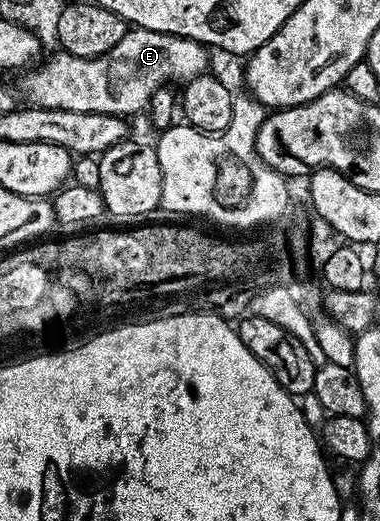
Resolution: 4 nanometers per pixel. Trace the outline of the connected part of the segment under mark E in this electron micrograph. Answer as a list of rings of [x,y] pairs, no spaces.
[[[138,26],[126,30],[115,49],[94,59],[75,57],[63,50],[58,50],[56,54],[49,60],[46,58],[38,62],[20,76],[20,94],[25,94],[30,104],[47,109],[71,109],[71,113],[130,117],[136,111],[144,112],[152,94],[173,81],[169,79],[188,81],[210,70],[210,52],[194,39],[155,33]]]

